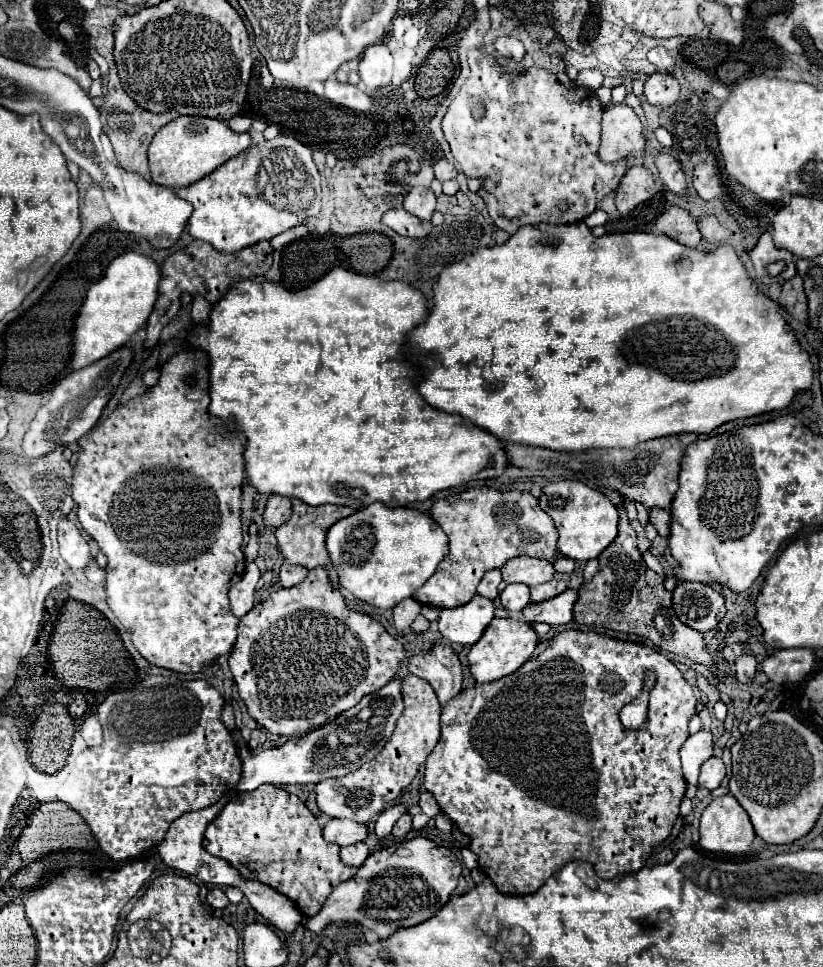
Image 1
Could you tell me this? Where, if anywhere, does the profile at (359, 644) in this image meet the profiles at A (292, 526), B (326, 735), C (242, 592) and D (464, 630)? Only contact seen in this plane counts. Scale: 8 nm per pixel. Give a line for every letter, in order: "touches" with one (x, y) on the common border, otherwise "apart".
A: touches (320, 566)
B: touches (343, 711)
C: touches (247, 612)
D: apart

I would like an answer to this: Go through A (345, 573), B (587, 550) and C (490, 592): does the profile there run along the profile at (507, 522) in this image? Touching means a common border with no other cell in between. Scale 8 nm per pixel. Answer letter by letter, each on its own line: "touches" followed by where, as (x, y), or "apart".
A: touches (443, 558)
B: touches (552, 522)
C: touches (483, 576)

